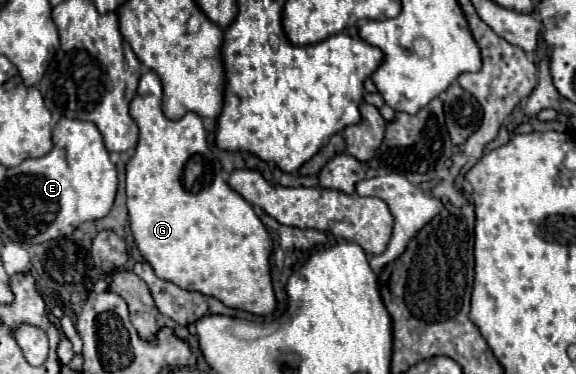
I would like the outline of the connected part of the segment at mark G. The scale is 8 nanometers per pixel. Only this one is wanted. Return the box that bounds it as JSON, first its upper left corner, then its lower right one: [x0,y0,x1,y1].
[126,71,276,315]

